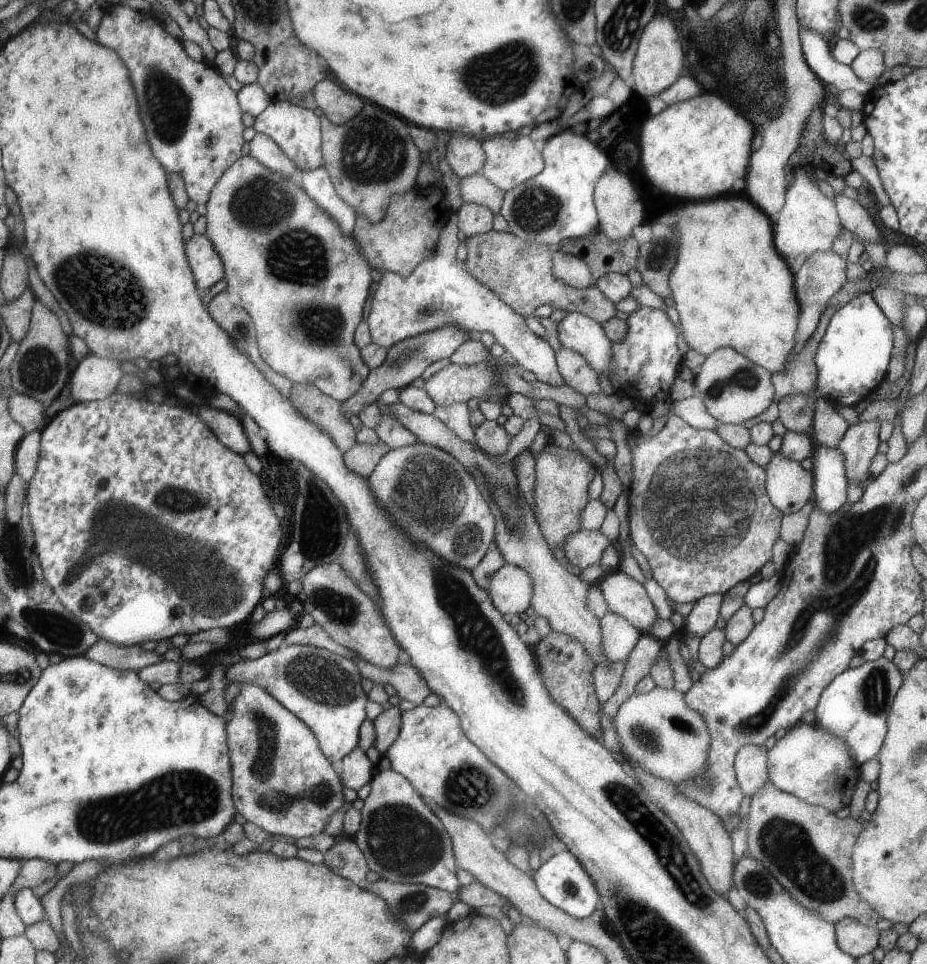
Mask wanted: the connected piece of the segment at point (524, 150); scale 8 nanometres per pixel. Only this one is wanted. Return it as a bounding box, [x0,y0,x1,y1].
[480,132,546,191]

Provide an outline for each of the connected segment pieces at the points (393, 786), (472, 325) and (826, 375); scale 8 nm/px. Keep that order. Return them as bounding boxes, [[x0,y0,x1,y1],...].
[[352,771,458,894],[367,218,564,387],[814,291,892,407]]

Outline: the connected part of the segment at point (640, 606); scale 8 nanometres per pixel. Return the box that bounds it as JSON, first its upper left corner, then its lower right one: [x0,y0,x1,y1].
[598,568,656,634]

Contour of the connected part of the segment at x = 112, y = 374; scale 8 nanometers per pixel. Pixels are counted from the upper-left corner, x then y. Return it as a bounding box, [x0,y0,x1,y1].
[70,352,124,402]

